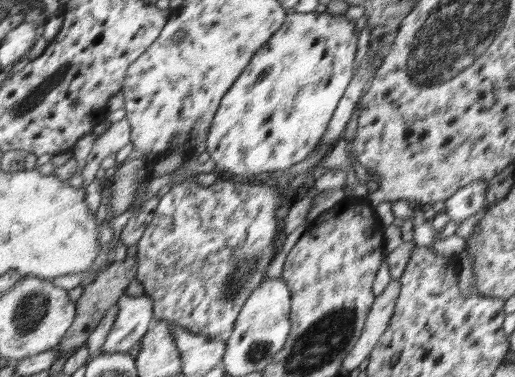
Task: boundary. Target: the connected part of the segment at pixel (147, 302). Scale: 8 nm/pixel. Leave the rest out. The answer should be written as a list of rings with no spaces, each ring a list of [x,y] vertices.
[[[123,294],[119,298],[119,310],[115,322],[102,342],[100,354],[129,352],[148,331],[153,318],[153,301],[143,295],[133,298]]]

